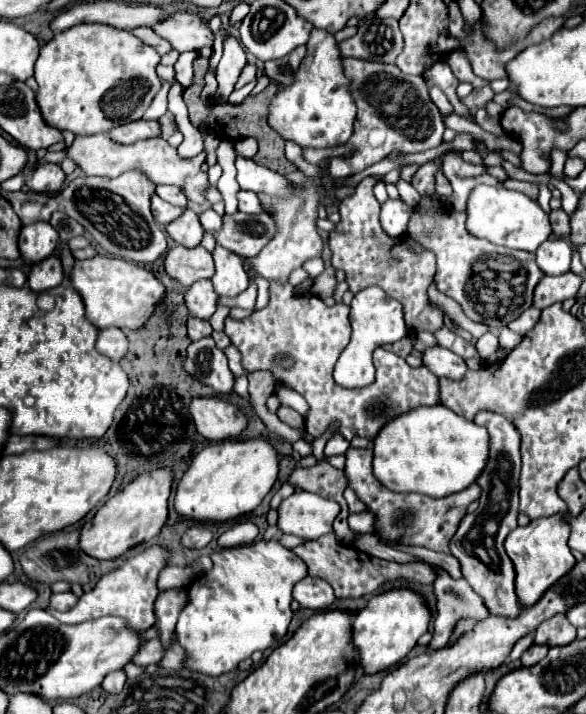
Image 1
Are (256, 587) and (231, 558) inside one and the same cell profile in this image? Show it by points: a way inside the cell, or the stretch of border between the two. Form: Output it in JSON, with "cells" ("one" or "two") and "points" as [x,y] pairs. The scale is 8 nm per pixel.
{"cells":"one","points":[[244,570]]}

